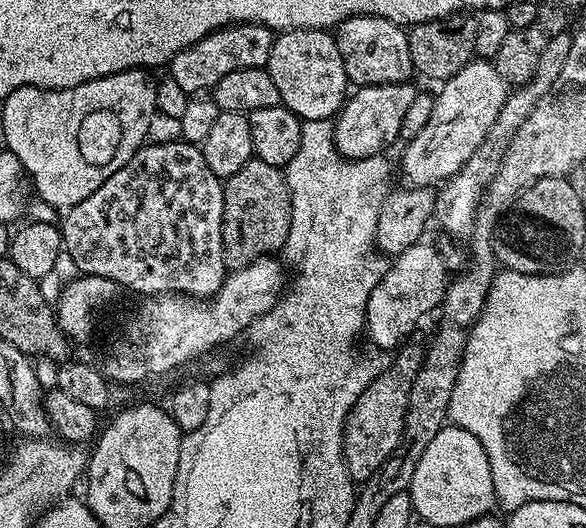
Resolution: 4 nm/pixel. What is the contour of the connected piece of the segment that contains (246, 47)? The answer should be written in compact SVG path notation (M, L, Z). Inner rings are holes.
M230 24L179 52L170 61L170 78L190 94L207 93L218 82L222 82L226 74L234 74L234 70L267 68L273 39L273 29L264 24Z

